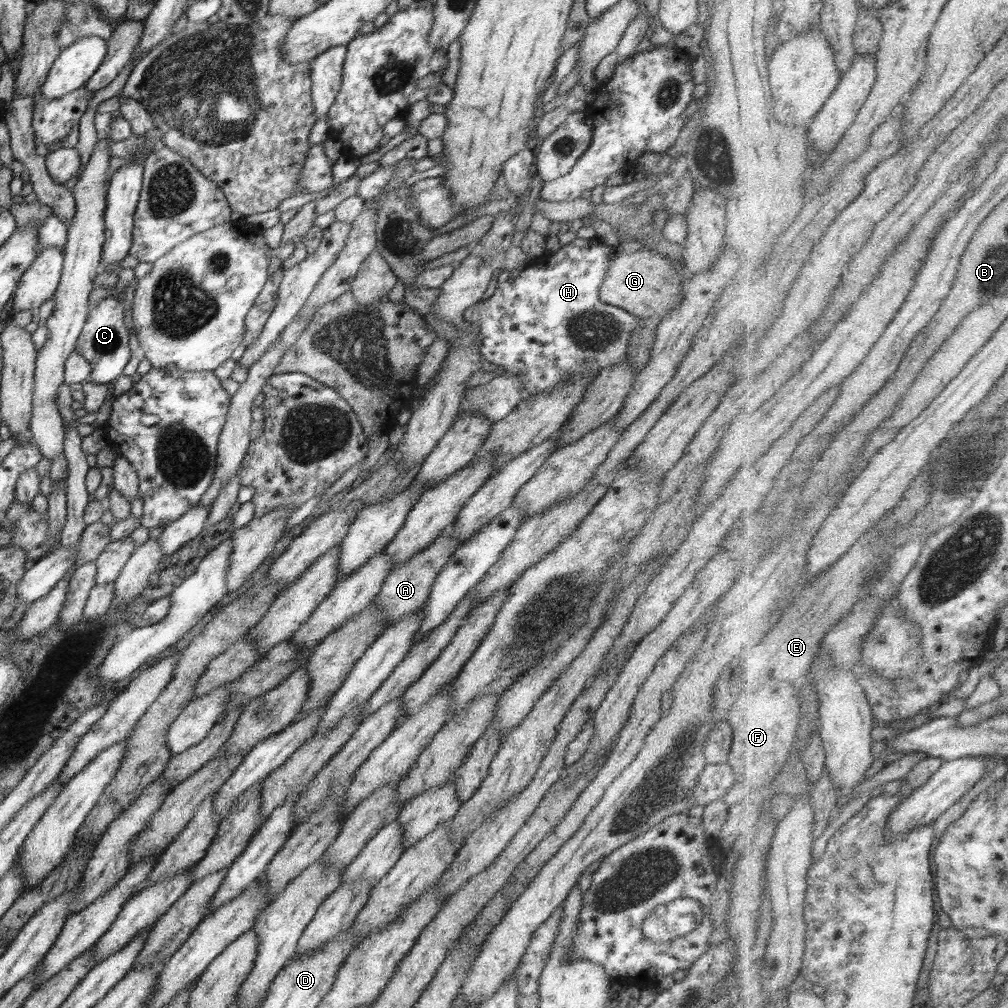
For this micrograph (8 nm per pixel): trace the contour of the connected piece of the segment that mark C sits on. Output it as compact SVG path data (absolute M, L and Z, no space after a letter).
M107 297L97 305L91 306L86 324L78 337L76 353L82 356L91 367L90 382L108 384L120 376L131 359L132 352L128 342L128 328L124 325L124 303L113 297Z

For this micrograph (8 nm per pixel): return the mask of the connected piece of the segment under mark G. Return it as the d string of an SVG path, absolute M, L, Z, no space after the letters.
M621 246L611 248L615 251L616 257L608 267L608 273L600 285L600 300L607 302L615 307L627 310L632 316L640 318L661 318L666 316L682 300L681 283L690 279L691 274L686 272L685 266L678 266L678 262L672 262L672 259L663 254L654 252L648 248L643 248L637 252L626 253Z

